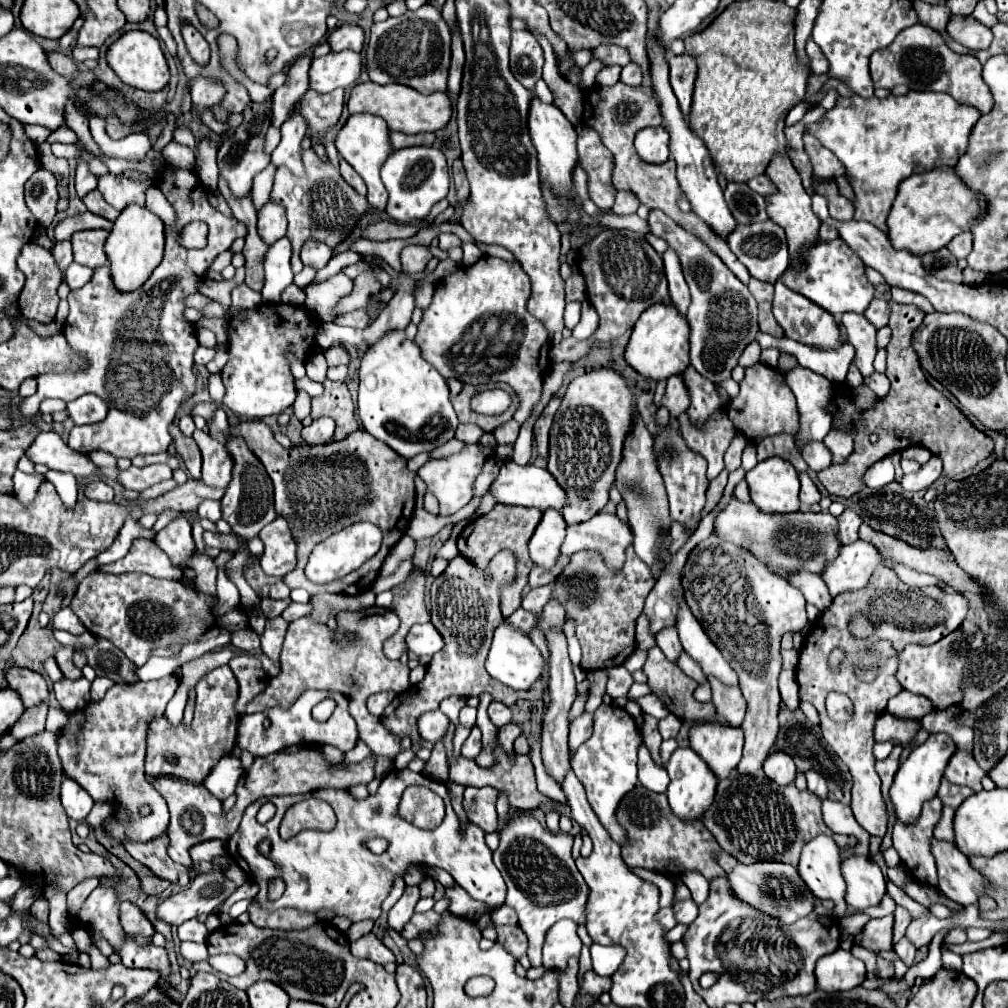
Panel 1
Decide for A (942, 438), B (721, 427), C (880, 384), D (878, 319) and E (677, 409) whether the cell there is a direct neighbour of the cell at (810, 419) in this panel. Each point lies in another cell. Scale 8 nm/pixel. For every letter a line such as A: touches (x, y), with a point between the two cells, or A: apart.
A: touches (830, 404)
B: apart
C: apart
D: apart
E: apart

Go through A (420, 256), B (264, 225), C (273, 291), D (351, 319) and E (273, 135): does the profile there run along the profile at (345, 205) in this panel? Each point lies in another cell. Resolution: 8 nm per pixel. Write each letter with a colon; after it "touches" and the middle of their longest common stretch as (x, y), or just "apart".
A: apart
B: touches (284, 213)
C: touches (290, 254)
D: apart
E: apart

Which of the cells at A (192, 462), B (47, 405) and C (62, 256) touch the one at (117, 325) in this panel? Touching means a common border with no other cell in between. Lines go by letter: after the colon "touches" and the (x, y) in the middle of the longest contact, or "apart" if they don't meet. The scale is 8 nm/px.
A: touches (170, 431)
B: touches (50, 397)
C: apart

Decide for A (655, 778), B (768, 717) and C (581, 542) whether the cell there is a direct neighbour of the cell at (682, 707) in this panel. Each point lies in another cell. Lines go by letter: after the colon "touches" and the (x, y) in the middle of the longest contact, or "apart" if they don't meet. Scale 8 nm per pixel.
A: apart
B: apart
C: apart

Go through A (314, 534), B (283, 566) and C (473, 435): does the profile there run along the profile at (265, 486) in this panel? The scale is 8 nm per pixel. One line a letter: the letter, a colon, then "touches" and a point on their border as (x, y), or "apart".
A: touches (263, 466)
B: touches (267, 524)
C: apart

